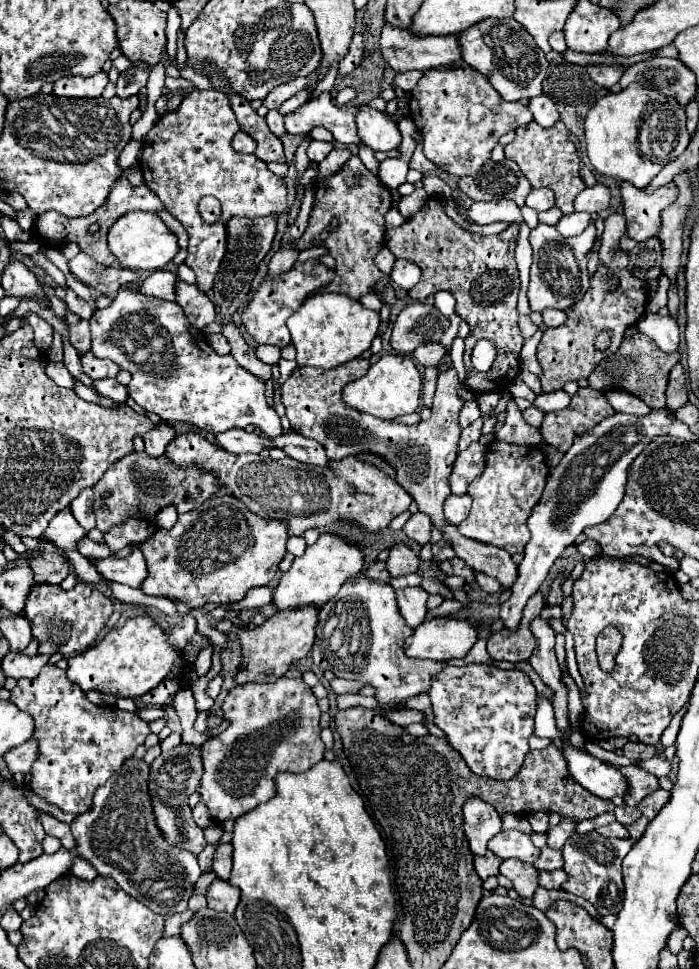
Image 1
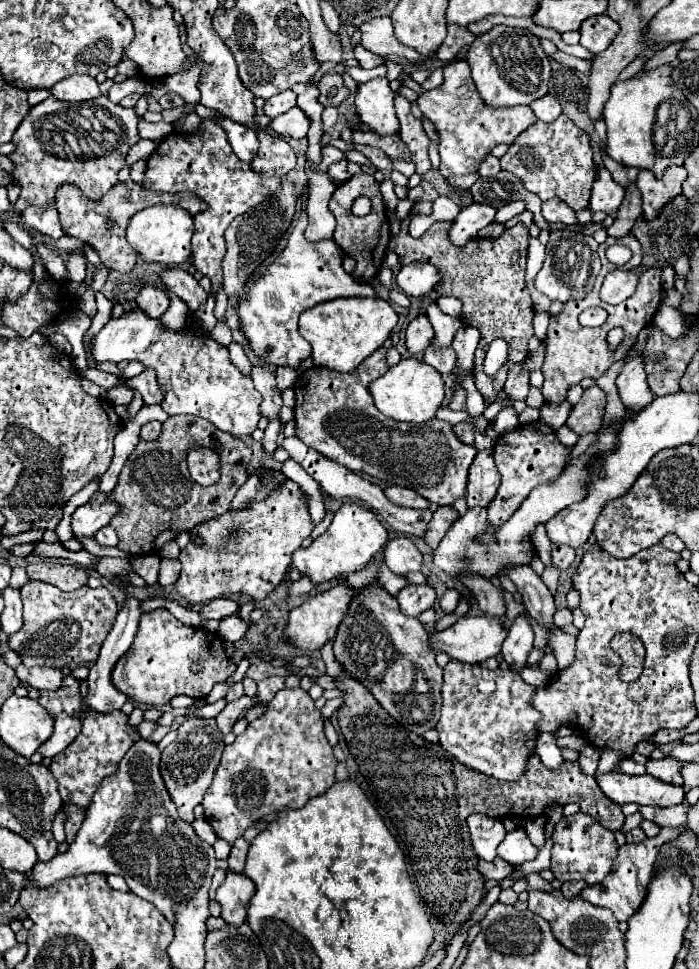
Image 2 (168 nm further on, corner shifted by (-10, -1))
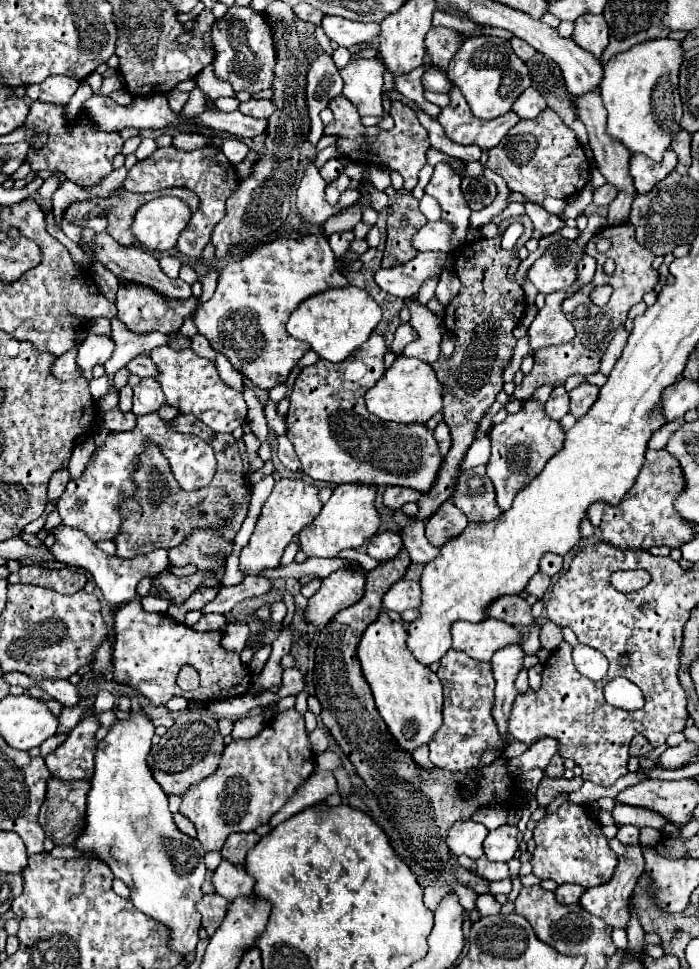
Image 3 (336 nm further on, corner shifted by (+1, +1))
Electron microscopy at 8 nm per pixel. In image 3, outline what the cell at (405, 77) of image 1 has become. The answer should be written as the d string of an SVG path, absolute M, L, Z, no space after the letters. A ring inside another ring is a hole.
M434 66L424 72L422 84L424 84L424 90L430 90L430 92L450 92L452 90L452 82L448 80L446 72L436 70Z

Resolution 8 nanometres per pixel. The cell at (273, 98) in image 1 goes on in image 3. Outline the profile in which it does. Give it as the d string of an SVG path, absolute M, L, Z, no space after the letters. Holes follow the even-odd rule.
M250 98L248 102L242 102L238 110L246 116L252 116L252 118L270 118L272 116L272 100Z

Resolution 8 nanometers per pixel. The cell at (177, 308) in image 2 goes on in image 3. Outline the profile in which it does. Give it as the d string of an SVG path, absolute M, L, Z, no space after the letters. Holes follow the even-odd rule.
M142 378L142 382L134 388L134 414L156 412L158 408L166 406L166 398L154 378Z

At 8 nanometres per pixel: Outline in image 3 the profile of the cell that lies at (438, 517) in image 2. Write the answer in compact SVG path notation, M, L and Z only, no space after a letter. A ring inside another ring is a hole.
M450 500L440 506L440 510L426 522L426 538L434 546L444 546L448 540L462 534L466 528L466 518L460 508L456 508Z

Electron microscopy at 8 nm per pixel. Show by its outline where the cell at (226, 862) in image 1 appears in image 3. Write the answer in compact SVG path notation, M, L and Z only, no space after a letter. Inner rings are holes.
M256 832L232 834L232 838L228 838L228 842L224 844L224 850L220 854L222 854L222 858L226 858L234 864L244 864L248 850L252 850L258 844L258 840L260 840L260 836Z

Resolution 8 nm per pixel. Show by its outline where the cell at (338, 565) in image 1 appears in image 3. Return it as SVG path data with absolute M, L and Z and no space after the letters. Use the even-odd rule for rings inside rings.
M340 484L334 488L330 500L322 506L320 514L302 528L298 534L300 550L306 556L318 558L334 558L340 550L360 548L370 536L378 532L380 514L374 506L376 486L374 484Z

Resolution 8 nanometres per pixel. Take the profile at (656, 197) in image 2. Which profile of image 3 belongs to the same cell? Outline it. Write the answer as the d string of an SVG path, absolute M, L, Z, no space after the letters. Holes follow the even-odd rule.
M666 150L664 158L660 162L654 162L652 158L648 158L644 154L630 156L630 176L634 178L634 186L640 194L652 190L656 186L656 182L666 178L666 174L672 172L674 168L676 168L674 150Z

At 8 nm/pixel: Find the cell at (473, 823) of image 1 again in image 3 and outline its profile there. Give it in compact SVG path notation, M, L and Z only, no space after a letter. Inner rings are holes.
M466 820L466 822L456 822L446 836L446 846L454 856L466 854L468 858L480 858L482 852L482 842L488 836L486 826Z

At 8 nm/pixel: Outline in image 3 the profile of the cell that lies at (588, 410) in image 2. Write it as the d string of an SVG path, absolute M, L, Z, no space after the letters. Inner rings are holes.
M584 382L578 388L574 388L572 392L568 392L570 394L570 414L574 414L576 418L584 416L590 410L590 406L596 402L598 390L600 390L598 386Z

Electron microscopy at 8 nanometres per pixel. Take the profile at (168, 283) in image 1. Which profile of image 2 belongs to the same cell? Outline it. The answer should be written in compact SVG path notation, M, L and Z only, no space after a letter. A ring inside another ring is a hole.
M145 286L137 294L137 306L147 312L147 316L159 318L167 308L169 308L169 296L165 290L155 288L155 286Z

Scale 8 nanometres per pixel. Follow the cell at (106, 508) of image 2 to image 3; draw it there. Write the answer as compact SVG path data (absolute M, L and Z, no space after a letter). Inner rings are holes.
M156 412L154 414L144 414L144 416L136 416L136 426L128 432L110 432L106 442L102 446L96 446L94 454L90 456L90 462L86 464L84 472L80 478L72 478L64 490L64 494L58 500L56 510L60 512L62 524L72 526L72 528L80 528L88 534L88 538L92 542L100 542L100 540L112 540L120 534L120 514L118 508L124 500L128 500L132 494L136 494L136 484L134 484L134 470L136 470L136 462L140 460L140 454L146 450L146 444L154 444L160 448L160 452L168 458L170 462L170 470L174 474L174 478L178 480L178 484L184 484L184 490L198 490L204 488L212 482L212 476L216 472L216 458L214 458L214 450L212 446L208 446L208 442L204 442L202 438L194 436L194 434L180 434L176 430L172 430L172 426L162 420Z

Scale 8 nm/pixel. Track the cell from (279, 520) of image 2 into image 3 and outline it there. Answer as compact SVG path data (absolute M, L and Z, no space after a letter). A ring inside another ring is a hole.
M278 480L274 484L272 494L262 506L262 514L258 518L256 530L250 538L250 542L242 548L240 554L240 570L246 576L258 576L266 568L278 568L280 558L284 554L284 548L294 540L294 536L310 524L316 514L320 512L322 502L318 498L318 488L312 484L306 484L302 480Z

